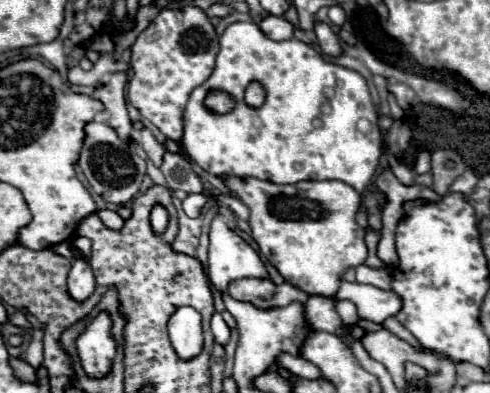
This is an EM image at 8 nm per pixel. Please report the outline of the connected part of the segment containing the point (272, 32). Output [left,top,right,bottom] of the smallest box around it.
[259,16,293,40]

